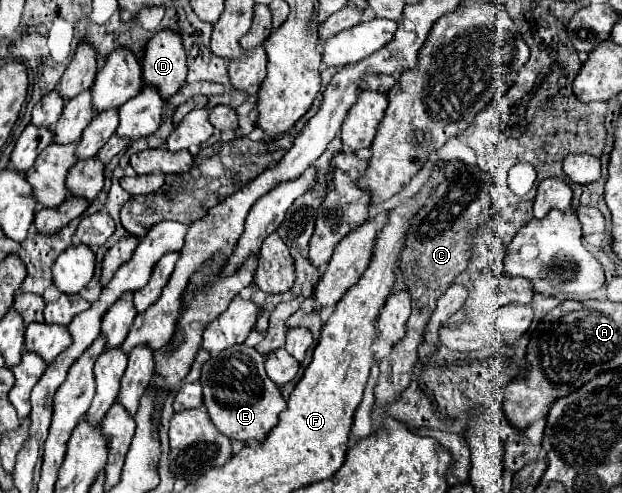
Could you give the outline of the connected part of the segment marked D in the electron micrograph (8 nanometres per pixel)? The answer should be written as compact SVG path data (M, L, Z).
M161 31L145 47L141 61L143 83L159 89L163 101L177 93L187 77L187 63L177 33Z

